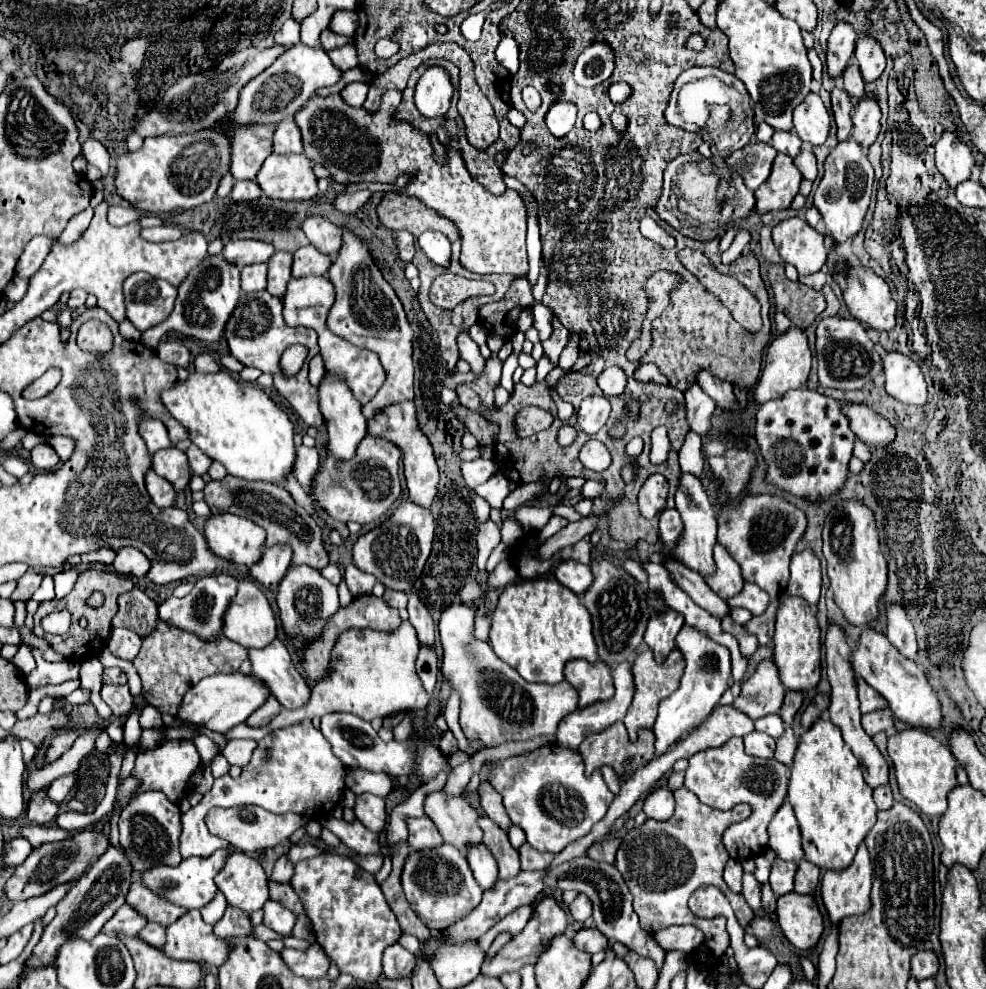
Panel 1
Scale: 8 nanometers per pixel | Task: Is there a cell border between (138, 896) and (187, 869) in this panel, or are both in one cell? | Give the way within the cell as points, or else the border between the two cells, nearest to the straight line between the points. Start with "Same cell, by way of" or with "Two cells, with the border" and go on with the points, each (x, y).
Two cells, with the border (138, 879), (156, 896), (164, 898), (164, 900), (176, 904), (176, 906), (181, 906), (187, 911)

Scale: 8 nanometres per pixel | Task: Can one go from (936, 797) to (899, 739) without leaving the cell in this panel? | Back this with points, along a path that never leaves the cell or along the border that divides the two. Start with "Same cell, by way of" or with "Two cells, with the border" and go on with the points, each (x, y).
Same cell, by way of (928, 761)

